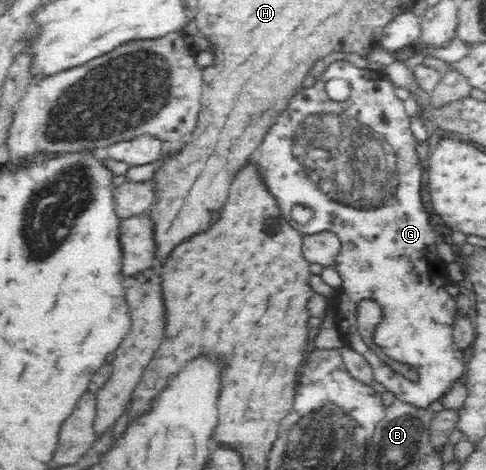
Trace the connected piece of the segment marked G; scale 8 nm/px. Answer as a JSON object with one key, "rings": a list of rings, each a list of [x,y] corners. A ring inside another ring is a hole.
{"rings":[[[338,60],[332,62],[327,66],[322,74],[316,79],[316,82],[306,88],[302,88],[302,92],[298,92],[294,96],[294,100],[288,102],[286,110],[280,112],[276,118],[274,118],[274,124],[270,130],[266,132],[264,140],[262,140],[261,146],[255,151],[250,159],[254,159],[256,163],[260,164],[260,173],[264,174],[264,180],[270,178],[270,188],[274,188],[274,196],[278,196],[278,202],[282,204],[282,212],[286,216],[286,220],[292,220],[292,208],[294,206],[306,206],[310,208],[312,212],[318,212],[314,214],[306,224],[300,224],[298,230],[302,234],[314,234],[320,231],[332,231],[338,235],[341,242],[341,249],[338,253],[336,263],[334,265],[339,276],[342,280],[342,293],[340,293],[340,302],[338,302],[338,321],[337,329],[340,330],[340,335],[342,335],[343,340],[348,346],[352,346],[354,351],[358,350],[358,340],[354,340],[354,336],[360,338],[360,333],[356,332],[358,330],[357,325],[357,308],[358,303],[364,299],[374,299],[378,301],[378,304],[382,309],[382,320],[376,326],[373,332],[373,340],[376,346],[382,350],[382,353],[390,357],[396,362],[401,362],[402,364],[408,364],[411,368],[416,370],[418,373],[418,378],[414,381],[414,384],[410,388],[402,388],[402,394],[400,394],[400,399],[408,402],[409,404],[414,404],[419,408],[428,407],[435,400],[441,400],[444,394],[448,394],[456,384],[460,382],[464,383],[464,378],[467,373],[466,356],[464,352],[454,343],[453,332],[454,324],[456,323],[456,316],[458,316],[459,308],[456,304],[456,299],[454,296],[450,295],[450,275],[447,273],[446,260],[438,257],[438,244],[440,242],[440,234],[432,228],[430,224],[430,218],[428,218],[428,210],[424,208],[424,202],[422,202],[422,178],[424,178],[424,170],[420,166],[420,160],[417,156],[417,141],[415,140],[412,131],[410,130],[410,114],[404,109],[402,105],[403,100],[398,99],[394,95],[395,86],[386,79],[382,72],[374,69],[360,69],[354,67],[352,63],[348,60]],[[333,78],[343,79],[347,81],[350,86],[349,97],[344,101],[334,101],[328,97],[328,93],[325,91],[325,83]],[[352,181],[363,181],[362,186],[352,186]]]}

